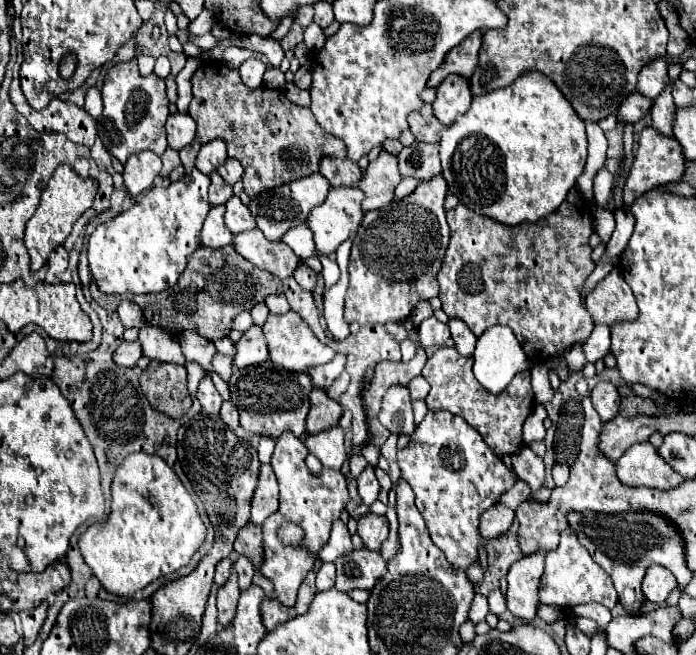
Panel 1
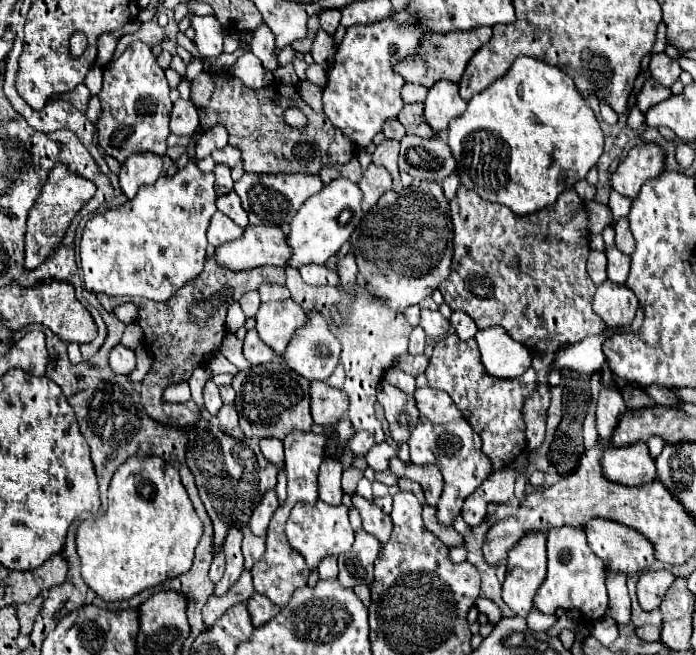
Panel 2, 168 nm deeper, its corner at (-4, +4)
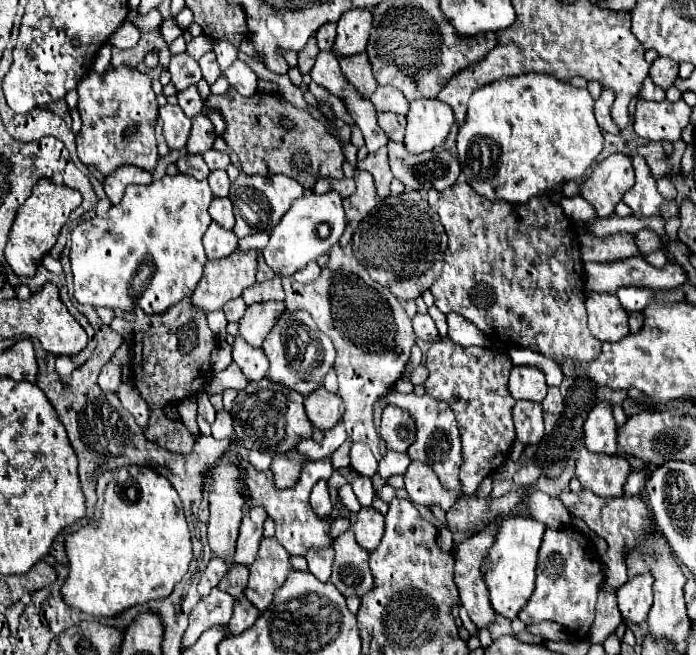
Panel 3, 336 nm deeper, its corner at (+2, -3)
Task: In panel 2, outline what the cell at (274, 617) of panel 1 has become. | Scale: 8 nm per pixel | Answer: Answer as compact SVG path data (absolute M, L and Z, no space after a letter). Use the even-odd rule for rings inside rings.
M253 594L247 600L247 612L251 616L253 626L263 626L265 622L269 622L275 614L279 614L279 606L275 606L267 596L263 594Z

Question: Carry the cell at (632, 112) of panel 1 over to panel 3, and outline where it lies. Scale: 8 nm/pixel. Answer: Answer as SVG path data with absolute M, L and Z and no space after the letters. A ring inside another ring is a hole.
M649 77L643 81L643 87L641 87L641 93L637 95L637 99L643 99L643 101L663 101L665 99L665 91L661 91Z

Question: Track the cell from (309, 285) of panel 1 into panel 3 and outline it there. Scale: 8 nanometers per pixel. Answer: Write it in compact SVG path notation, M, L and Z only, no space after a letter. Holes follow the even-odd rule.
M309 263L307 267L299 269L293 277L295 277L299 283L311 283L311 281L315 281L319 275L321 275L321 267L319 267L317 263Z

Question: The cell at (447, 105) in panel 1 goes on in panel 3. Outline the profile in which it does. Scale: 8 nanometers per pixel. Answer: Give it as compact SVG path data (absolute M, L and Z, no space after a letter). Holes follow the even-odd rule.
M417 99L407 113L405 147L409 153L425 153L445 141L455 125L453 109L443 101Z

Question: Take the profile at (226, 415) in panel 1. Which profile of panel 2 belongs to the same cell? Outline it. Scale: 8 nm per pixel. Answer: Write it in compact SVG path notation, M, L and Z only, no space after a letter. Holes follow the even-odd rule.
M227 404L227 406L223 406L223 408L217 412L219 426L223 426L223 428L235 428L235 426L237 426L237 418L239 418L239 416L237 416L233 404Z

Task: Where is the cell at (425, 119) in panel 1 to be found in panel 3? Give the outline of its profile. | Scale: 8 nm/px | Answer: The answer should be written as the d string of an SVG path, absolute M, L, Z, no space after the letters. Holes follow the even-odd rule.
M377 113L379 127L389 135L391 141L403 143L405 139L405 115L397 113Z

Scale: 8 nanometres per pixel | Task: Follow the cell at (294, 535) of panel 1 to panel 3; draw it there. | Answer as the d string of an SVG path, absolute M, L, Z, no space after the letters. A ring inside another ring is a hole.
M331 457L325 459L317 459L311 461L303 467L301 477L297 481L295 487L291 489L275 489L273 487L273 479L271 479L271 471L257 471L253 465L245 463L247 469L247 485L249 485L249 495L251 495L251 505L263 505L267 509L267 515L275 519L275 537L281 541L281 545L291 553L291 555L301 555L305 557L307 553L307 563L309 563L309 571L319 579L319 581L329 581L331 575L331 565L333 565L333 549L327 549L333 545L333 537L331 537L331 523L335 521L333 517L317 517L313 513L313 507L309 505L309 493L311 487L319 481L319 479L329 479L333 473L333 465L331 465Z

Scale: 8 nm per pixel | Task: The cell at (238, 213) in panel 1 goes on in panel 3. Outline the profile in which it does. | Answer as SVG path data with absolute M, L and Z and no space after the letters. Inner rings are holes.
M215 197L211 207L209 207L209 213L211 213L211 219L217 221L221 227L225 227L229 231L233 229L235 217L233 217L233 205L231 205L229 197L223 197L223 199Z

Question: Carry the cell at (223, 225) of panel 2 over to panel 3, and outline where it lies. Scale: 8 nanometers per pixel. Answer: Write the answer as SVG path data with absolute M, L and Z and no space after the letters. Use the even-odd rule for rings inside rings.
M213 221L203 235L203 245L205 245L205 253L209 259L221 259L239 247L239 239L233 231L221 229L221 225Z

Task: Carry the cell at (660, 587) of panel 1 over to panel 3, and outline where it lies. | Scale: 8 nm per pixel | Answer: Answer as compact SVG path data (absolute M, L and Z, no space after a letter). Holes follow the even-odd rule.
M649 573L629 579L617 589L619 611L627 623L643 623L653 603L653 577Z

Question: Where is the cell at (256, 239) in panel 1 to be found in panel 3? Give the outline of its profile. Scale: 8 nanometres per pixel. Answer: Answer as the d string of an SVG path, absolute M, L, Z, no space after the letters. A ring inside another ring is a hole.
M237 249L229 257L207 261L203 277L191 295L193 305L197 309L215 311L221 309L227 301L241 297L241 291L255 283L257 255L257 249Z

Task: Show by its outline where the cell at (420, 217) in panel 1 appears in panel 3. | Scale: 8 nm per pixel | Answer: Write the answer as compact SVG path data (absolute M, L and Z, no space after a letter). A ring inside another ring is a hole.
M417 191L379 199L353 233L353 253L373 281L389 287L397 299L413 301L429 289L443 269L447 235L439 215Z

